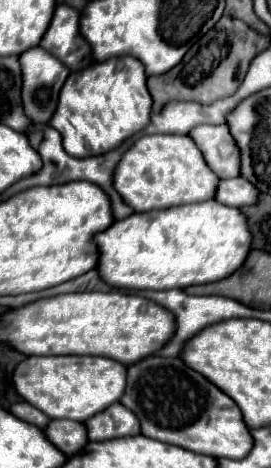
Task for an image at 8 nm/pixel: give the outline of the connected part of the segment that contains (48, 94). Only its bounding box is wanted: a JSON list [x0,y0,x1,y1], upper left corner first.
[20,46,70,124]

